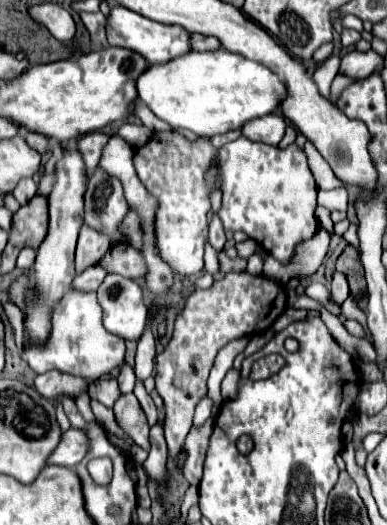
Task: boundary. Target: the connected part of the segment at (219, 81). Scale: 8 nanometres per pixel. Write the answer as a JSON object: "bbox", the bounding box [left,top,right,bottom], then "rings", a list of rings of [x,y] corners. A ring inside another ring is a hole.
{"bbox":[137,48,287,138],"rings":[[[223,48],[211,52],[191,50],[169,62],[149,64],[149,68],[137,80],[137,94],[141,102],[147,104],[147,108],[155,112],[155,116],[167,122],[171,128],[191,130],[197,136],[209,136],[209,138],[215,134],[225,134],[229,130],[239,130],[247,120],[275,112],[279,108],[281,98],[287,96],[279,78],[271,74],[269,68],[235,52],[227,52]]]}

